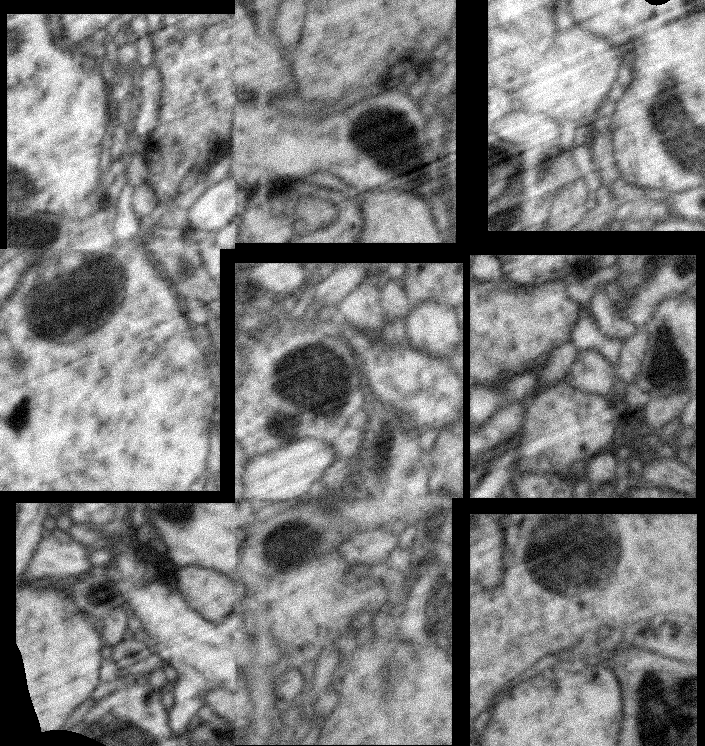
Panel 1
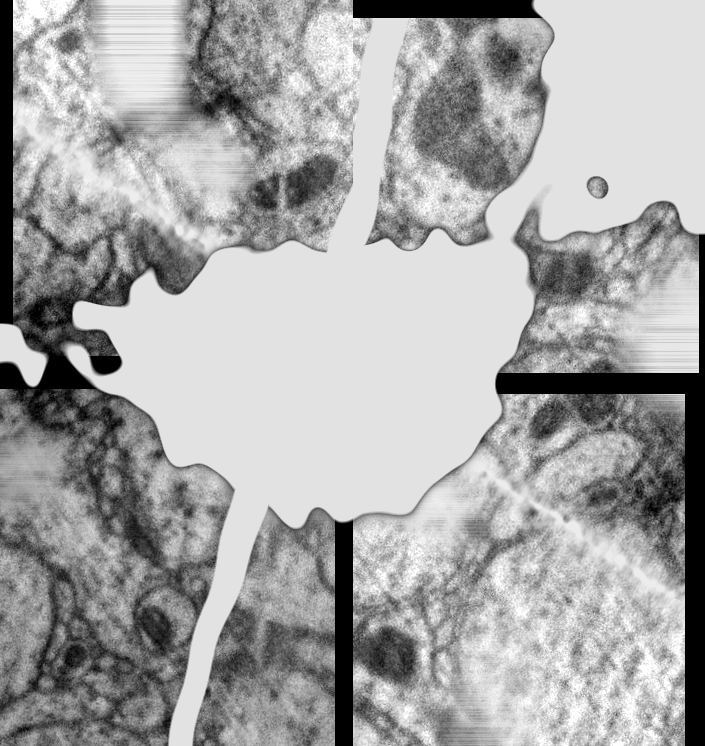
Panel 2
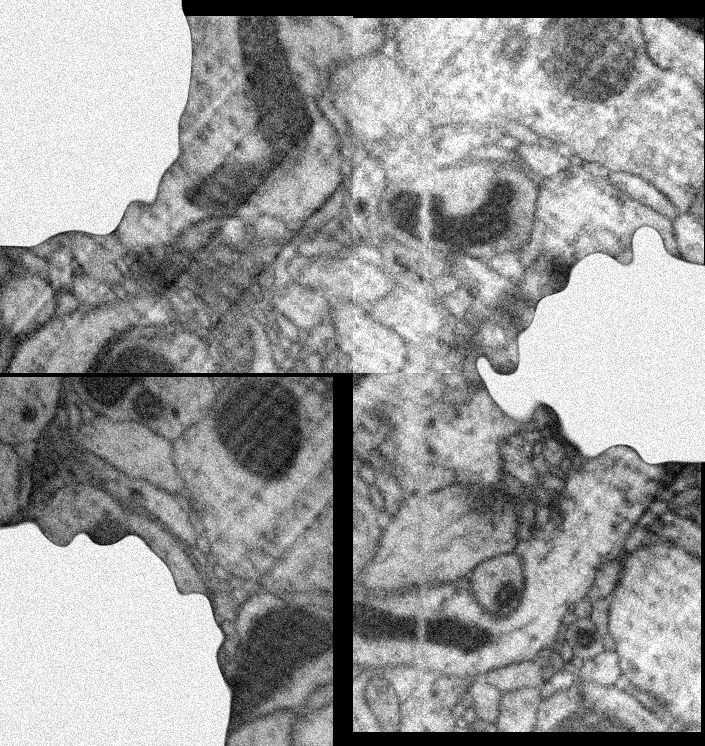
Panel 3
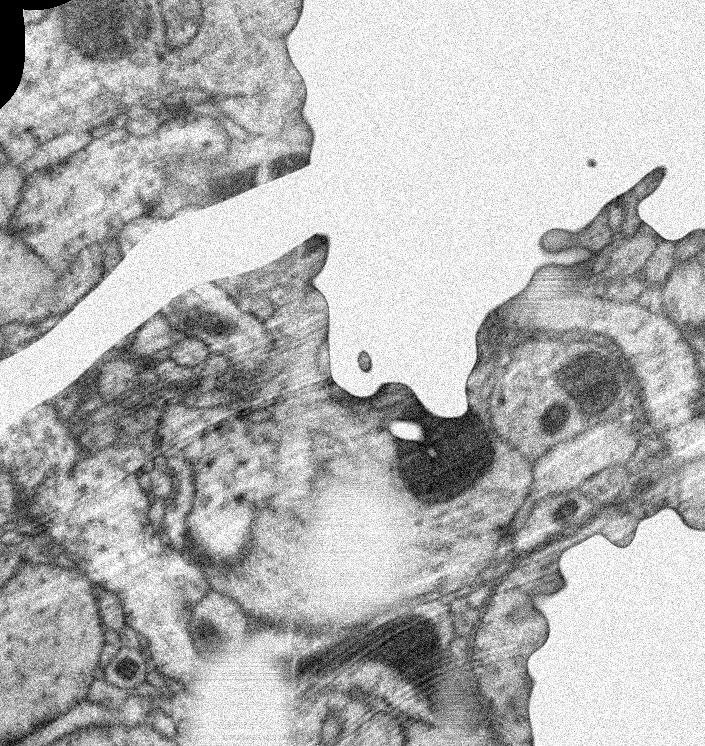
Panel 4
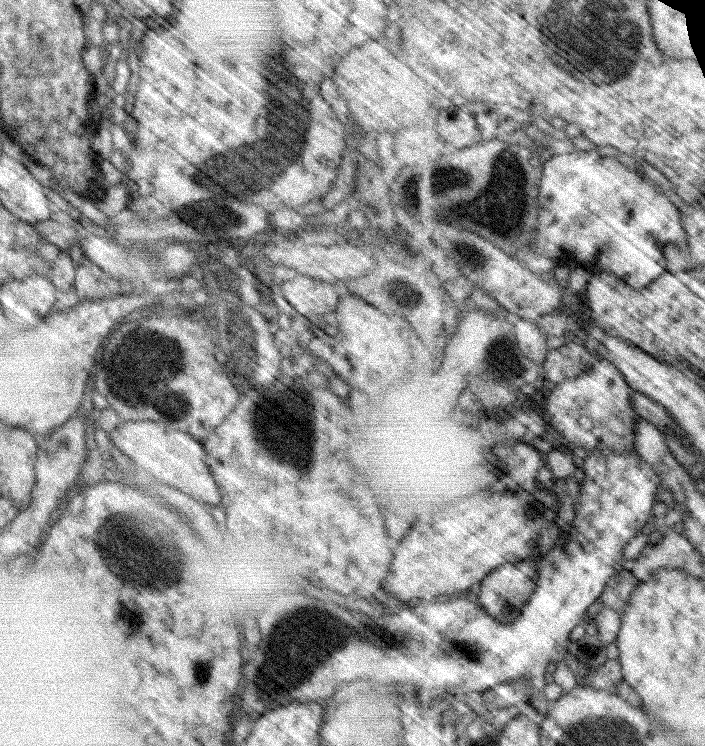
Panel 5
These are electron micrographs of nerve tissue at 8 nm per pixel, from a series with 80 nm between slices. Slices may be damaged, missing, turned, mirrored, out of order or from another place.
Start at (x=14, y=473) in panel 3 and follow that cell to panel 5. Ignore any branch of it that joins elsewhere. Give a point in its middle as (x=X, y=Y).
(x=10, y=450)

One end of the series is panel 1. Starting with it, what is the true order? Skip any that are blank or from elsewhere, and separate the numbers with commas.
1, 5, 3, 4, 2

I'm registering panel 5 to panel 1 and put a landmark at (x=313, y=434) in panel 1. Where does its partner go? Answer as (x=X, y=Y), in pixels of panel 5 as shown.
(x=148, y=420)

